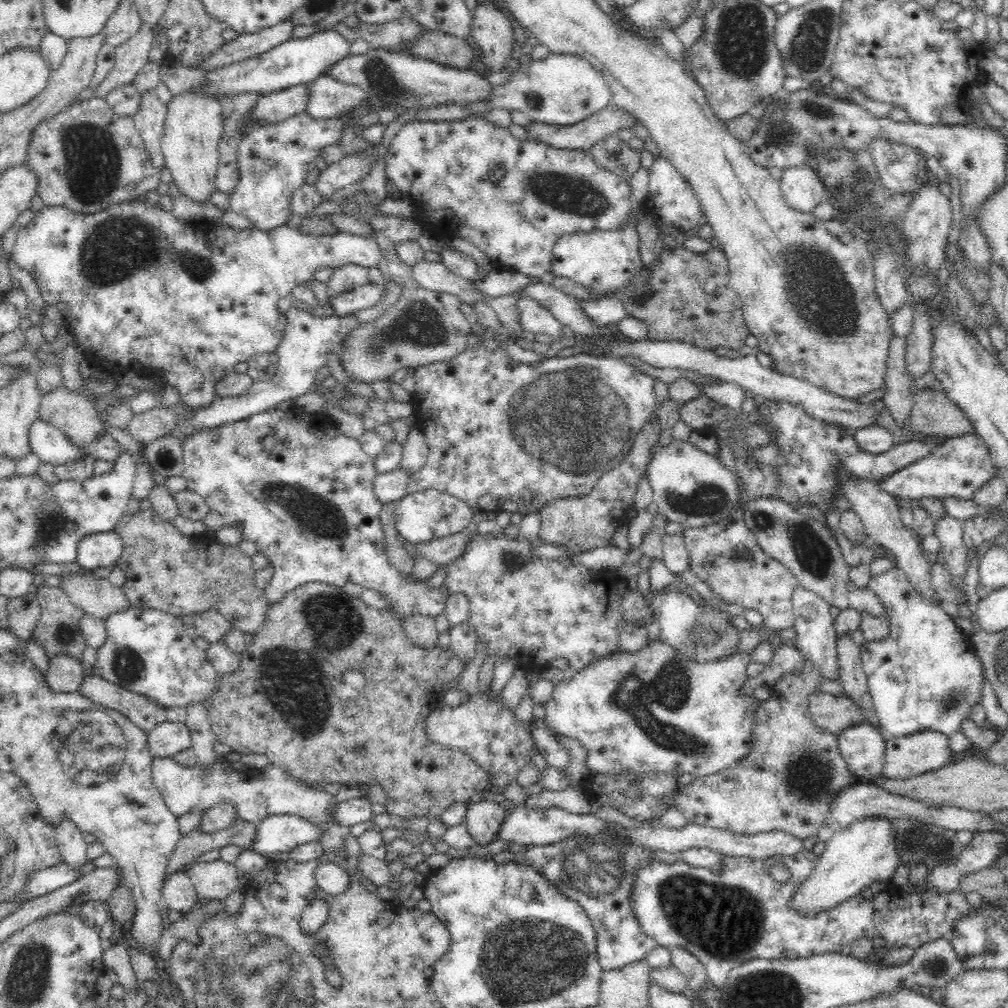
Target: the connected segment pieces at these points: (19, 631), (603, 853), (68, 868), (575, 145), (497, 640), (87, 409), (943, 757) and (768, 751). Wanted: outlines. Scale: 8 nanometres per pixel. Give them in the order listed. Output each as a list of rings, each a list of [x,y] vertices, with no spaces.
[[[31,591],[25,596],[10,599],[7,614],[11,632],[21,640],[28,641],[41,616],[41,607],[36,601],[35,592]]]
[[[606,831],[588,837],[578,834],[552,844],[527,845],[520,854],[521,864],[532,867],[550,886],[585,910],[595,932],[595,951],[600,966],[603,970],[612,970],[642,960],[656,948],[656,941],[644,932],[634,913],[632,890],[641,869],[661,862],[654,855],[658,851],[634,845]]]
[[[89,859],[85,863],[80,868],[73,868],[70,864],[62,861],[56,866],[37,871],[26,883],[24,892],[14,896],[12,899],[30,900],[34,897],[42,896],[47,892],[52,892],[61,886],[66,886],[80,879],[85,873],[97,868],[93,859]]]
[[[610,106],[571,126],[556,126],[533,121],[524,126],[527,141],[540,142],[556,149],[589,151],[602,138],[636,123],[628,113]]]
[[[496,529],[493,532],[482,535],[479,532],[474,532],[473,537],[464,545],[463,553],[455,558],[445,568],[445,578],[442,587],[446,589],[448,595],[464,594],[469,601],[469,616],[467,622],[474,626],[476,633],[479,635],[480,640],[489,642],[488,654],[496,653],[497,662],[501,656],[508,655],[514,661],[516,667],[524,669],[526,672],[534,671],[536,669],[543,670],[548,662],[552,659],[563,658],[568,661],[567,671],[569,674],[577,673],[584,666],[590,665],[592,662],[604,656],[618,653],[620,649],[620,635],[625,628],[627,620],[625,620],[625,613],[622,609],[622,600],[625,598],[625,592],[621,590],[619,579],[617,578],[616,571],[609,573],[608,571],[596,570],[588,568],[582,563],[569,561],[568,558],[548,559],[544,556],[536,555],[534,546],[529,540],[520,536],[514,538],[504,533],[504,531]]]
[[[63,383],[43,394],[39,419],[66,433],[70,441],[84,448],[106,434],[103,422],[88,396],[83,396]]]
[[[933,731],[888,739],[881,776],[904,780],[948,764],[952,754],[948,739]]]
[[[804,660],[802,662],[802,668],[798,668],[796,672],[786,673],[784,676],[780,677],[778,681],[773,682],[772,686],[768,686],[770,690],[770,697],[766,700],[759,701],[757,704],[754,718],[754,726],[752,728],[752,734],[750,734],[749,745],[750,750],[748,754],[745,754],[742,758],[739,758],[733,765],[727,766],[725,769],[719,770],[714,774],[709,774],[706,776],[693,777],[692,782],[688,785],[680,785],[677,792],[674,794],[676,805],[680,811],[684,813],[686,817],[686,822],[690,824],[696,824],[700,826],[708,826],[714,829],[720,829],[725,831],[730,831],[736,834],[743,835],[753,835],[763,832],[780,831],[786,834],[791,834],[794,838],[800,838],[802,840],[810,838],[810,836],[817,836],[820,827],[824,825],[827,821],[827,816],[830,814],[832,808],[832,802],[838,798],[838,794],[842,792],[848,786],[852,786],[852,771],[846,763],[846,759],[842,757],[842,751],[840,751],[840,745],[838,745],[837,734],[831,734],[830,732],[825,732],[824,728],[821,728],[812,717],[810,713],[810,698],[814,694],[820,692],[820,686],[822,682],[827,680],[820,668],[810,660]]]

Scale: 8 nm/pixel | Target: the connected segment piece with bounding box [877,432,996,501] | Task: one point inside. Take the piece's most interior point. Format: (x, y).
(962, 464)

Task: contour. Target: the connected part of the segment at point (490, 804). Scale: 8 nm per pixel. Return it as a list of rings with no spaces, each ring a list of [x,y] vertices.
[[[478,797],[466,805],[465,823],[475,843],[486,844],[495,840],[506,814],[506,808],[495,798]]]

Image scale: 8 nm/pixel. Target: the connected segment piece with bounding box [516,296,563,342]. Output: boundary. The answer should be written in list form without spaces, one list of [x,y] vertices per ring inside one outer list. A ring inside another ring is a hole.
[[[516,296],[518,307],[520,307],[520,321],[522,328],[529,330],[536,336],[543,336],[548,339],[552,337],[558,342],[563,337],[563,327],[561,324],[546,310],[542,308],[535,300]]]

